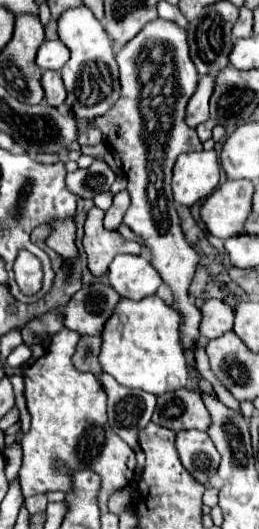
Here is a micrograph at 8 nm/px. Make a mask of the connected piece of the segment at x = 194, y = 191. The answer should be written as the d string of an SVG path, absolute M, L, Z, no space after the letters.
M216 151L184 153L174 165L172 191L174 199L180 205L192 207L198 201L204 201L218 185L220 165Z

